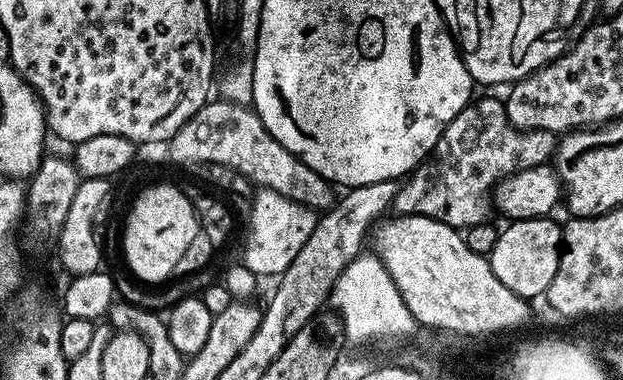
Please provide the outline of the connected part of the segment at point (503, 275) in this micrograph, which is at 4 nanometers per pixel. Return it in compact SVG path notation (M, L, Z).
M553 217L520 219L511 221L506 227L501 227L498 239L491 248L488 261L492 272L496 276L496 280L500 280L500 284L504 284L504 288L508 288L512 292L516 292L520 297L527 300L541 299L546 293L546 289L552 284L552 276L556 276L556 268L560 264L560 256L562 255L562 226L554 223Z

